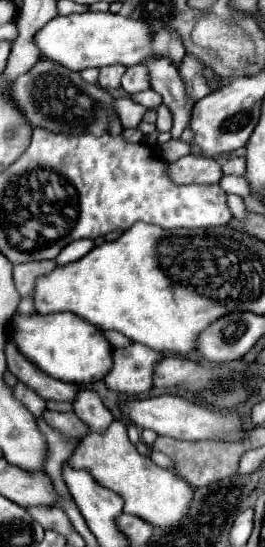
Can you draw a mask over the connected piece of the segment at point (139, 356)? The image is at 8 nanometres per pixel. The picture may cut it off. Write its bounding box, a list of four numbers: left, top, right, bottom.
[105,344,163,394]

